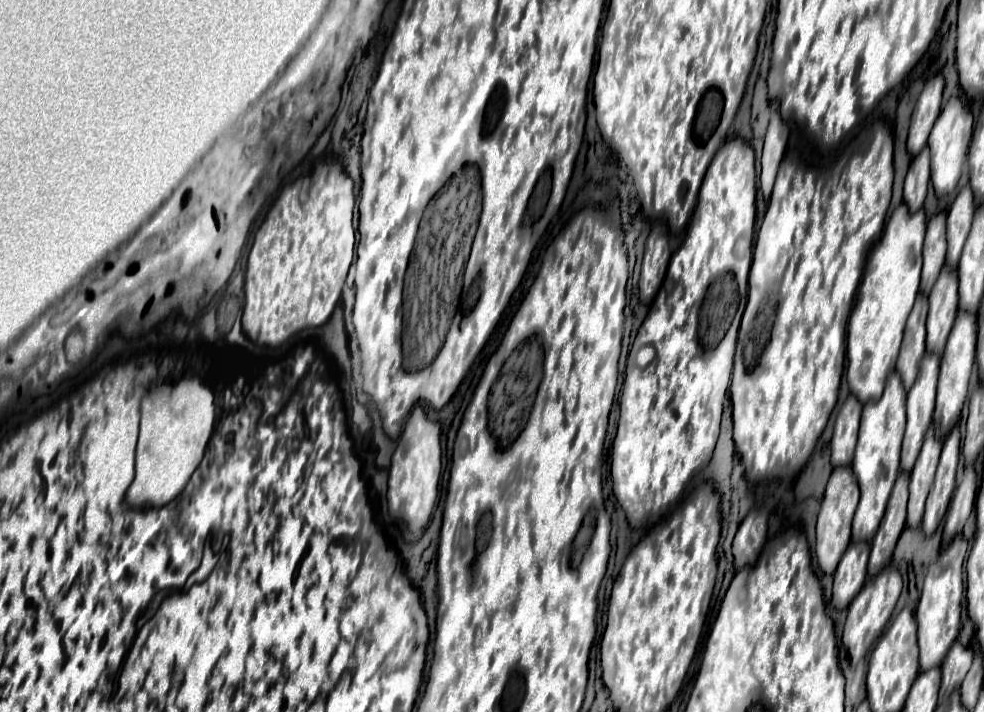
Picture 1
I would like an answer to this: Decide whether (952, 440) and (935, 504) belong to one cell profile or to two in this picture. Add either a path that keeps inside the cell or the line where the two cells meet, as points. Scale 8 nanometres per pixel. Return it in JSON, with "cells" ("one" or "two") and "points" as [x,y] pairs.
{"cells":"one","points":[[949,476],[941,501]]}

